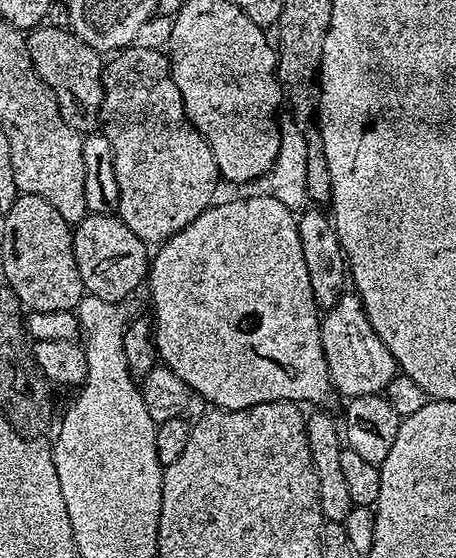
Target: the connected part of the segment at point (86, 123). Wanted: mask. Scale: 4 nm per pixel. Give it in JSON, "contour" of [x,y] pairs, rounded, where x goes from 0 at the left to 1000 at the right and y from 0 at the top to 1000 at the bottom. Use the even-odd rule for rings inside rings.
{"contour":[[[83,47],[61,59],[72,124],[90,134],[129,190],[129,204],[169,237],[204,240],[221,222],[221,185],[230,156],[221,145],[226,108],[191,75],[182,75],[151,50]]]}

